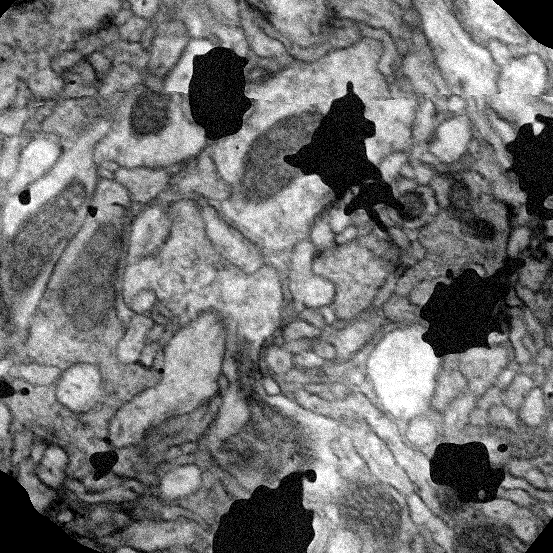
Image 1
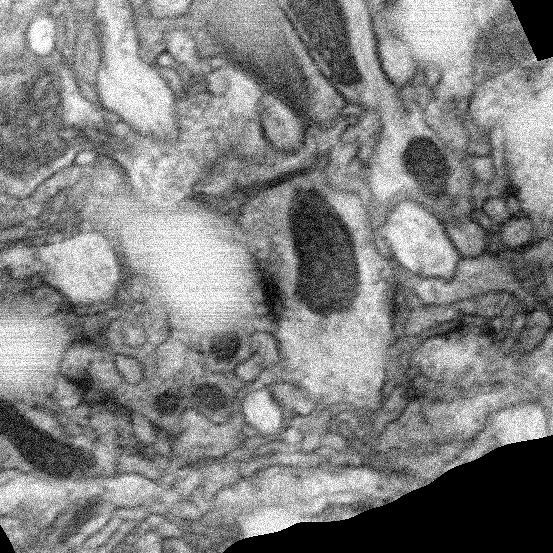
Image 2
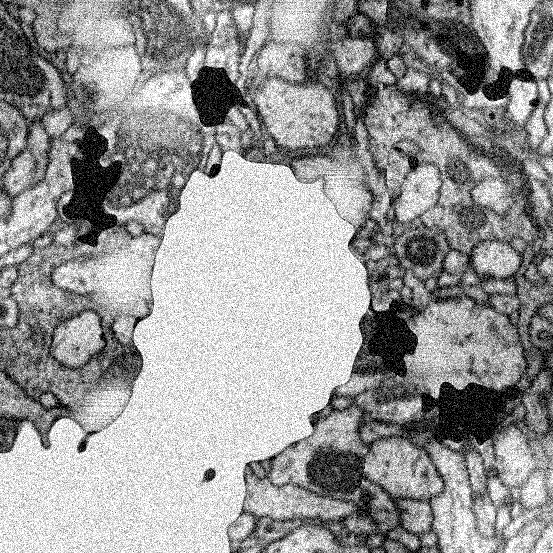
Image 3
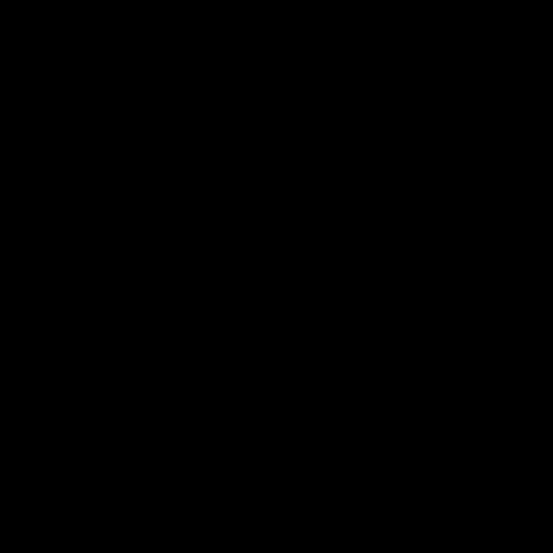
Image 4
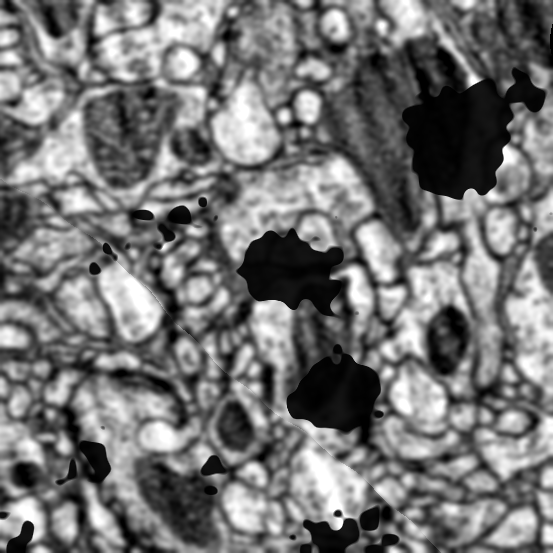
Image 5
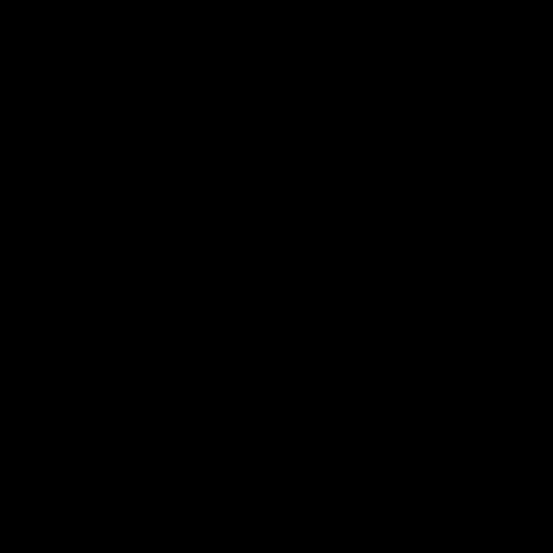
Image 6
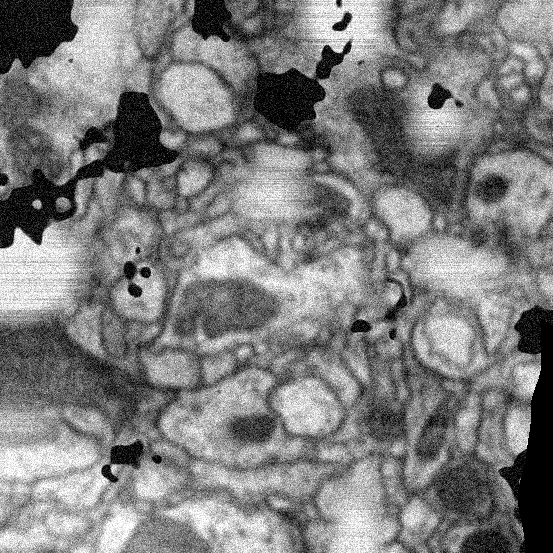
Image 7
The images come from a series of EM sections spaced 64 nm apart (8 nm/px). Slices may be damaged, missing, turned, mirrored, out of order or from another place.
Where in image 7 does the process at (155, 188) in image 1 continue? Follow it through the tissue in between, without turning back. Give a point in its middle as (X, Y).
(215, 368)

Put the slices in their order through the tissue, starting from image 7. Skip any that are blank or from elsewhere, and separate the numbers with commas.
7, 5, 3, 2, 1

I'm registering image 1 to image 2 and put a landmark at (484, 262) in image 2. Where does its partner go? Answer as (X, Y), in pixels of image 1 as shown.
(184, 14)

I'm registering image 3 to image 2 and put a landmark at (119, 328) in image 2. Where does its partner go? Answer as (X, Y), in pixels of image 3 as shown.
(375, 125)

